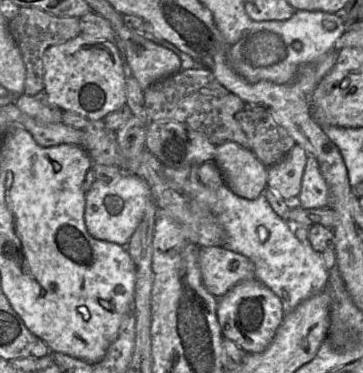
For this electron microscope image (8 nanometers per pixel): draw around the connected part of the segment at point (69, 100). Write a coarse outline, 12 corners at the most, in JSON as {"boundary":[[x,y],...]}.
{"boundary":[[79,34],[42,57],[51,103],[89,121],[126,104],[117,46]]}

